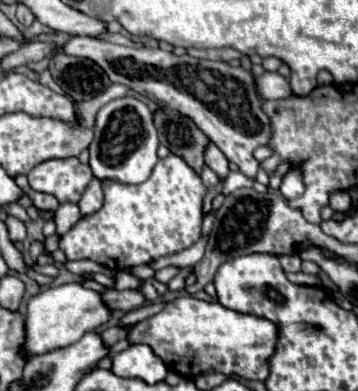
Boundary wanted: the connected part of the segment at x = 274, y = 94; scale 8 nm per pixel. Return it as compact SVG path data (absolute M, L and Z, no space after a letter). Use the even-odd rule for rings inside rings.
M263 72L261 76L255 76L255 86L259 88L259 96L263 100L275 100L275 98L287 98L291 96L289 80L279 76L277 72Z

